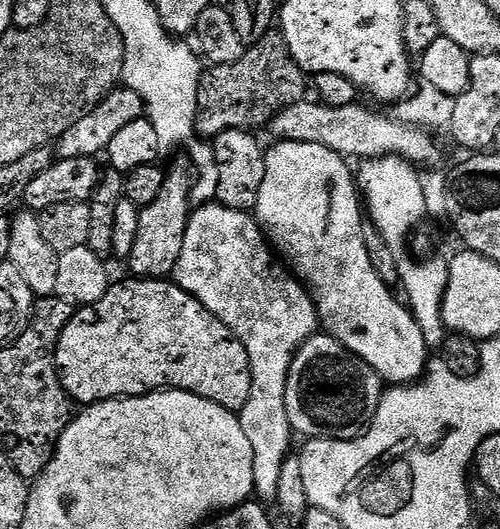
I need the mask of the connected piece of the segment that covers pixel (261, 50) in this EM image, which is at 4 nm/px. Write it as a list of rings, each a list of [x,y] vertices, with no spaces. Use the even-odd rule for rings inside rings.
[[[270,34],[246,47],[239,62],[208,69],[203,80],[203,107],[197,114],[196,131],[216,138],[232,128],[264,129],[287,106],[306,99],[305,80],[307,74],[290,54],[284,36]]]

